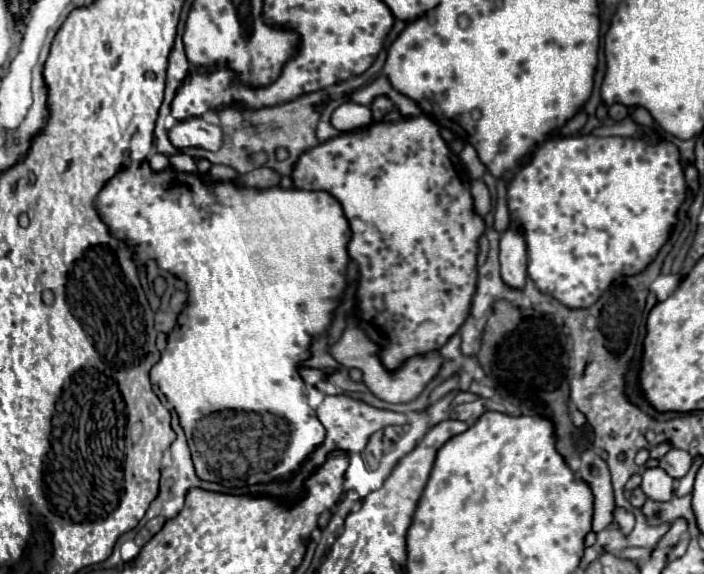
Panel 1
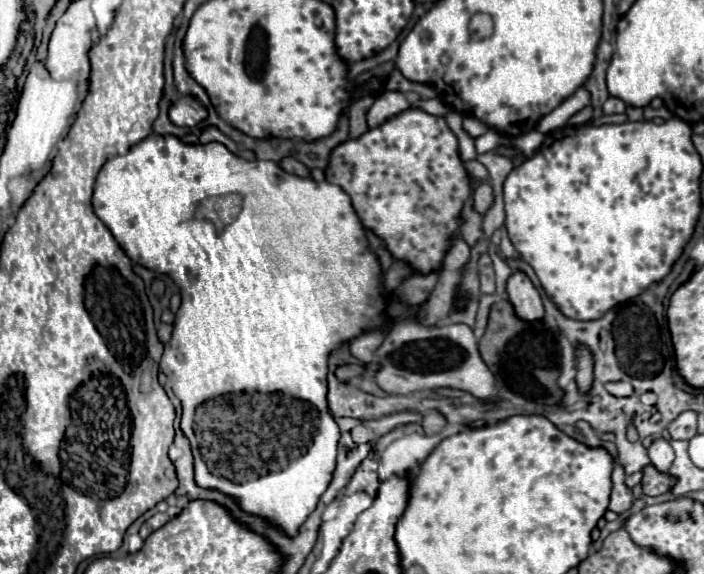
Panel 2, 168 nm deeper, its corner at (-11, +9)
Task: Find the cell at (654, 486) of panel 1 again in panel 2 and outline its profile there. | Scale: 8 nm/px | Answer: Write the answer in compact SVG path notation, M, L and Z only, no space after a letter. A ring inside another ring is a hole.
M656 439L656 441L650 445L648 455L650 455L650 463L652 463L660 473L668 473L668 471L670 471L672 461L674 461L674 451L672 451L672 447L670 447L668 441Z

